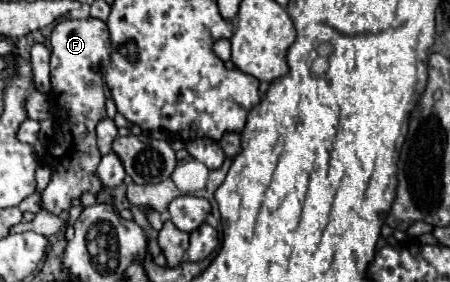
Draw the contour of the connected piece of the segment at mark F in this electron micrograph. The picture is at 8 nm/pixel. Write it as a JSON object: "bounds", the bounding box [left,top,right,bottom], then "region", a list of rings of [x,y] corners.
{"bounds":[41,16,113,214],"region":[[[93,16],[85,20],[65,18],[57,22],[51,32],[51,92],[55,106],[63,108],[65,112],[65,118],[59,118],[57,122],[61,138],[51,140],[49,150],[41,158],[43,164],[51,166],[51,182],[41,194],[41,206],[51,214],[69,210],[73,200],[79,200],[85,192],[97,196],[103,190],[97,176],[101,154],[95,140],[95,126],[105,118],[103,70],[109,64],[111,48],[113,42],[107,24]]]}

